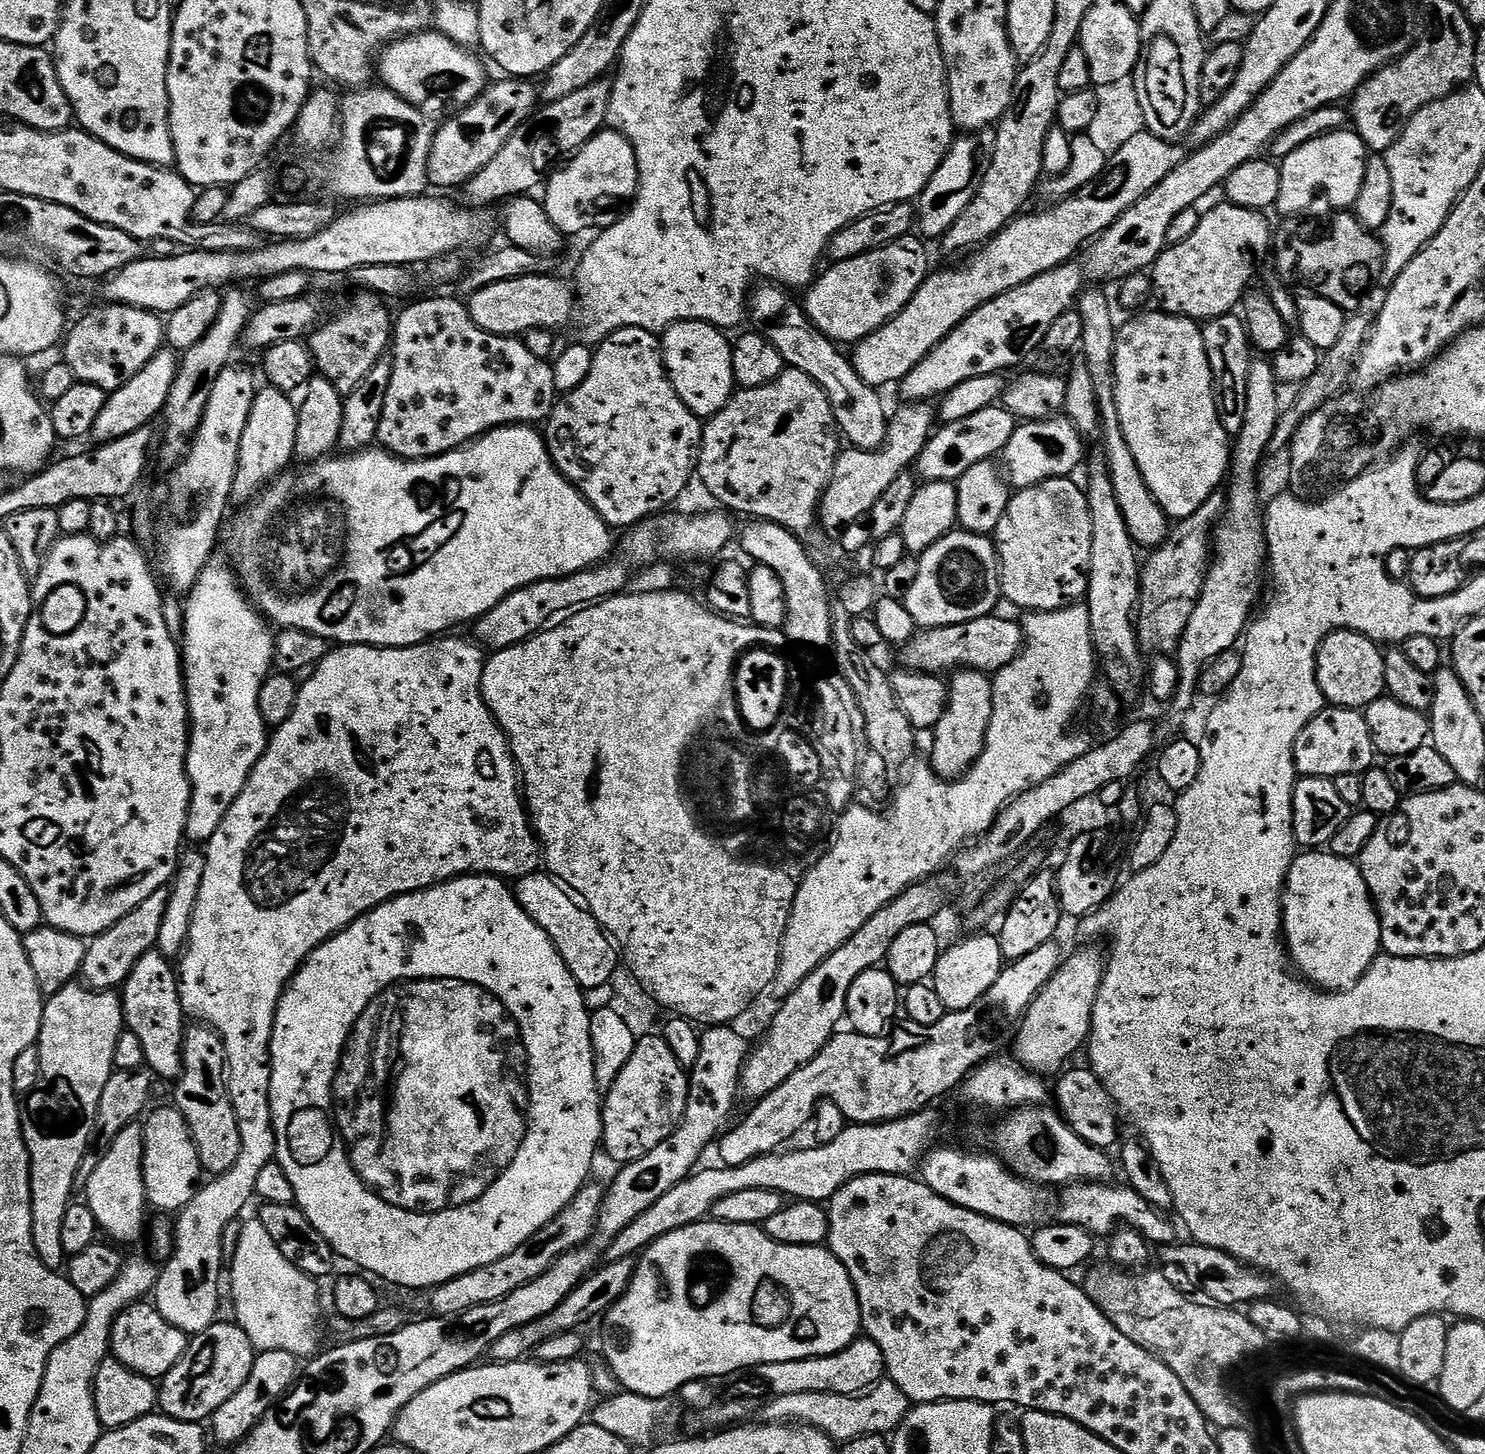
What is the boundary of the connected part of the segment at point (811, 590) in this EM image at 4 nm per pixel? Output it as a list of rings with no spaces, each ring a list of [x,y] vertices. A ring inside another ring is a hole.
[[[749,519],[744,529],[739,529],[738,544],[744,547],[744,552],[756,562],[769,564],[782,578],[782,590],[786,590],[786,618],[783,631],[789,639],[800,644],[818,647],[823,641],[832,638],[832,606],[828,600],[828,584],[824,581],[821,565],[814,563],[804,541],[800,540],[780,524],[769,520]]]

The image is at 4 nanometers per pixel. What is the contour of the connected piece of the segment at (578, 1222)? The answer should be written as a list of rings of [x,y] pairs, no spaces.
[[[589,1182],[581,1188],[579,1194],[565,1206],[538,1234],[534,1234],[514,1254],[506,1254],[498,1262],[490,1262],[490,1266],[474,1270],[470,1274],[462,1274],[445,1284],[438,1284],[427,1293],[431,1315],[455,1318],[461,1312],[470,1310],[479,1304],[498,1302],[506,1298],[514,1290],[534,1282],[534,1278],[542,1276],[546,1269],[566,1252],[583,1248],[592,1239],[596,1230],[598,1213],[602,1208],[602,1188],[595,1182]]]

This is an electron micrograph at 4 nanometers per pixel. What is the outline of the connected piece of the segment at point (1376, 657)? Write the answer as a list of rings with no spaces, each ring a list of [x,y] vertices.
[[[1345,628],[1341,632],[1331,632],[1321,642],[1316,655],[1316,677],[1329,705],[1363,710],[1385,695],[1384,652],[1377,641],[1360,632]]]

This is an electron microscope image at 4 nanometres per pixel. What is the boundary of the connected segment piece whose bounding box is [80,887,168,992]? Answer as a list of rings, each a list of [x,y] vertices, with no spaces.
[[[168,888],[154,890],[146,902],[139,904],[126,918],[114,922],[110,930],[91,937],[87,941],[86,958],[80,967],[80,976],[83,983],[94,992],[111,992],[119,989],[128,981],[130,970],[142,958],[142,954],[153,951],[158,942],[158,930],[162,927],[162,917],[166,915],[166,902],[168,901]]]

